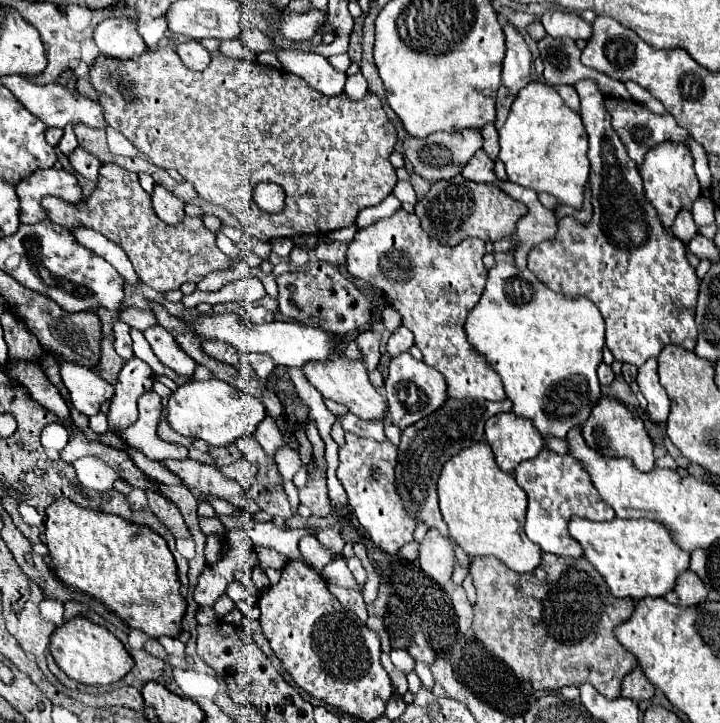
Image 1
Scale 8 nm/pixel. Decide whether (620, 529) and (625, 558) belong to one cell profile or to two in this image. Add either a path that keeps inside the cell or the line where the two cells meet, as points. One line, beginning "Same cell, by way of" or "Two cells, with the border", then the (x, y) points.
Same cell, by way of (622, 549)

